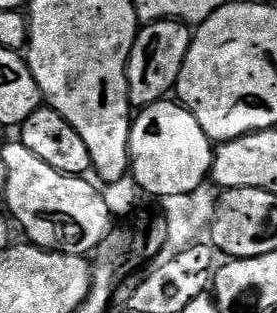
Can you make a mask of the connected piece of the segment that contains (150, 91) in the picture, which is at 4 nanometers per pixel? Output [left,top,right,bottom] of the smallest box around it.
[126,21,191,111]

